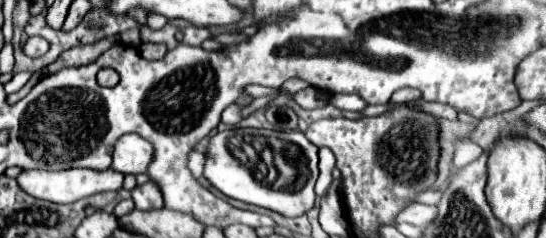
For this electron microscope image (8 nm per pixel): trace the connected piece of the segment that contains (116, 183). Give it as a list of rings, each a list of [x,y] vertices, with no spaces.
[[[69,168],[69,170],[21,170],[17,176],[17,184],[21,190],[31,194],[33,198],[55,202],[55,204],[71,204],[81,198],[107,192],[107,190],[119,190],[123,184],[123,174],[107,168],[107,170],[91,170],[91,168]]]

